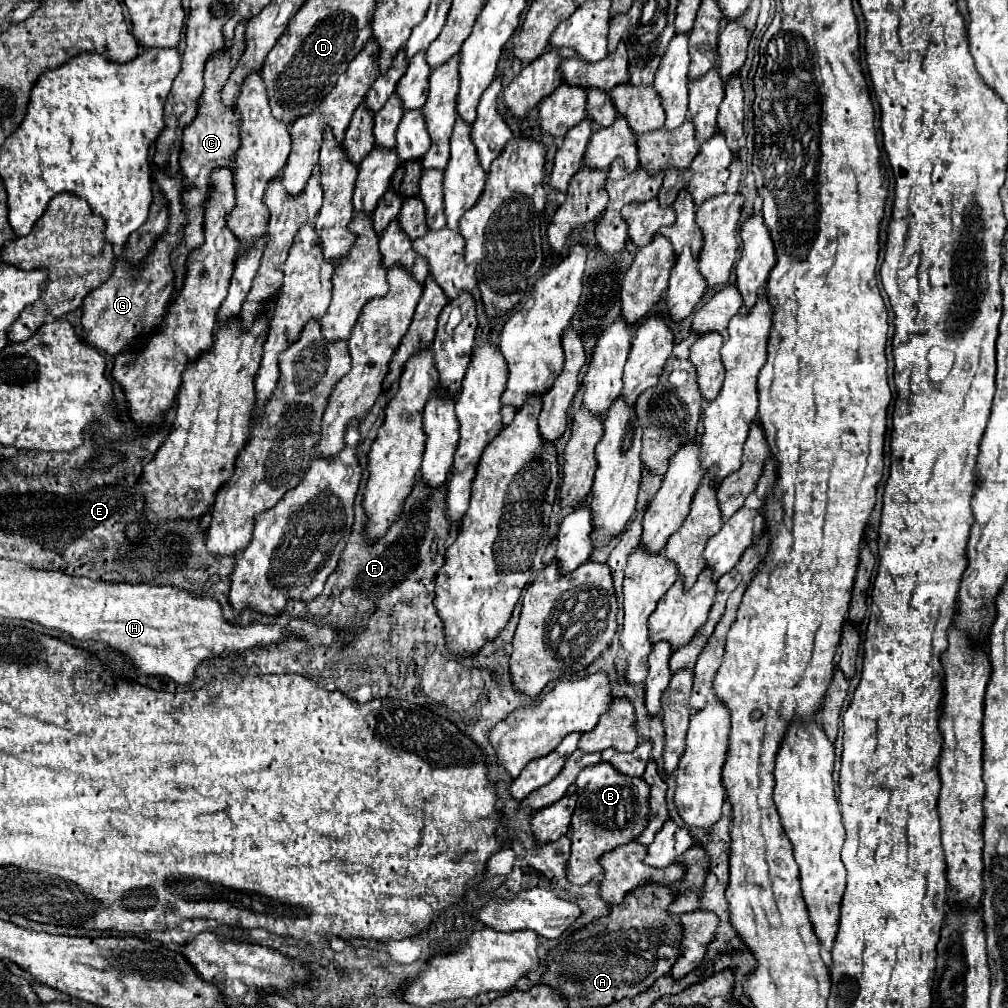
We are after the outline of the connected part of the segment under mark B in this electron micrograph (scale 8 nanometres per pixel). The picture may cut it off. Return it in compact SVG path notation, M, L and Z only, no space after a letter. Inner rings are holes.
M655 760L647 764L643 778L629 778L617 774L617 770L609 766L609 762L587 766L579 774L575 782L575 790L577 790L577 806L571 820L571 858L567 862L567 878L571 884L581 886L591 880L599 880L603 874L603 868L599 864L601 854L611 852L613 848L627 844L631 840L649 846L655 834L661 830L661 826L669 820L667 802L665 802L667 784L659 776ZM647 784L651 786L651 798ZM649 804L651 804L651 814L649 814Z

